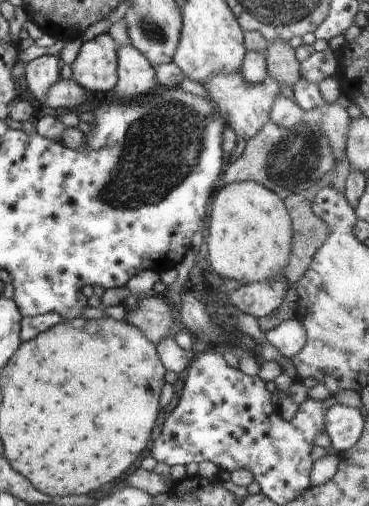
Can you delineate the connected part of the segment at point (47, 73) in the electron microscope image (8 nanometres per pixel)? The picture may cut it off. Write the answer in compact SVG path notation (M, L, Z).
M56 52L49 55L42 55L37 59L32 59L26 63L25 79L27 88L39 101L41 106L45 106L45 95L47 91L59 81L60 68L62 62Z

